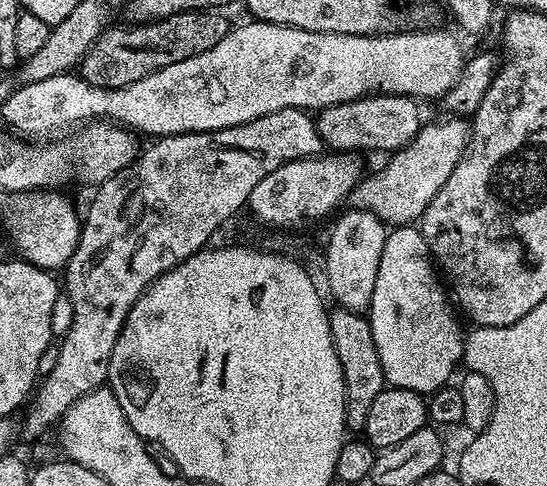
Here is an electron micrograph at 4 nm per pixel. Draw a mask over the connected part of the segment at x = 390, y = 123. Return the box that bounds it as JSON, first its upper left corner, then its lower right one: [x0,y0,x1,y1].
[315,95,422,154]

